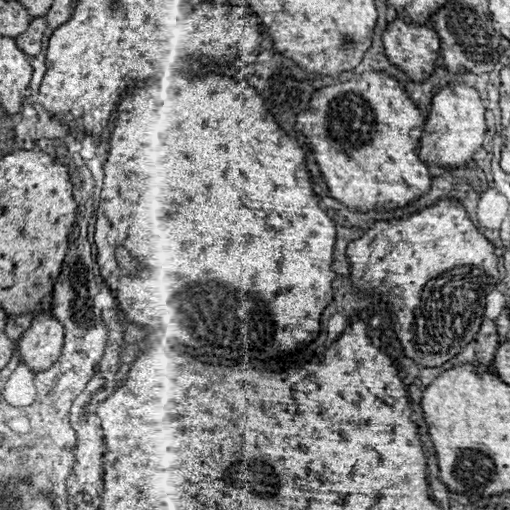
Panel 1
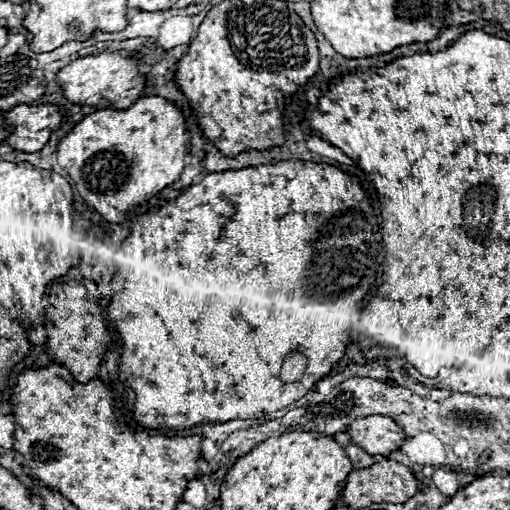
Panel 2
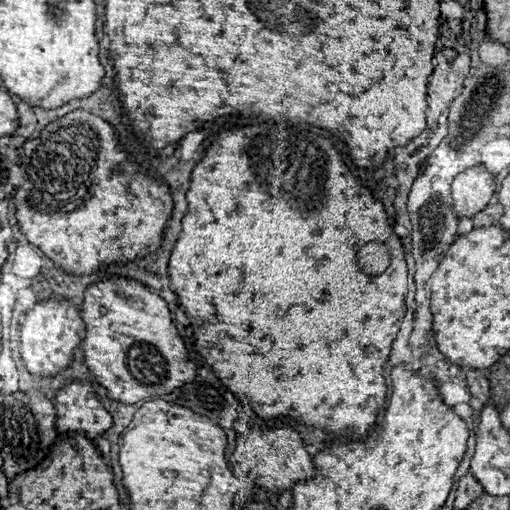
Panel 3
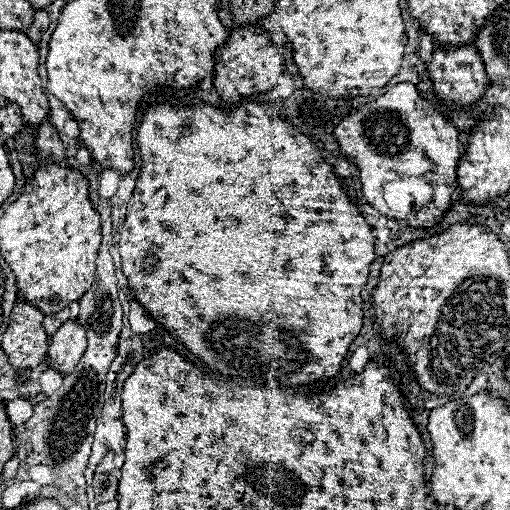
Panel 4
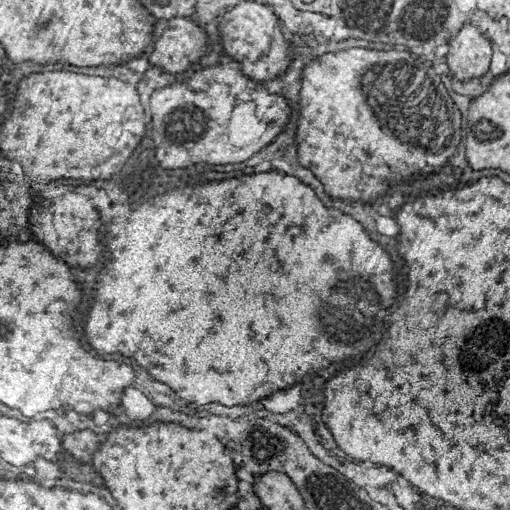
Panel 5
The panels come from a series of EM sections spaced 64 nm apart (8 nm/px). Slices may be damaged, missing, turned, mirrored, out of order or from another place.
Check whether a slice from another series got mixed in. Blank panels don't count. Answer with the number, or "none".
none

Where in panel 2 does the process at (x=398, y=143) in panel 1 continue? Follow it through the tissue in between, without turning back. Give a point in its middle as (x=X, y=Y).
(x=119, y=156)

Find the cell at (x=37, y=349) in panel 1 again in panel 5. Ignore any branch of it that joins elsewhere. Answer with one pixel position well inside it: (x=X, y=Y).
(x=277, y=492)

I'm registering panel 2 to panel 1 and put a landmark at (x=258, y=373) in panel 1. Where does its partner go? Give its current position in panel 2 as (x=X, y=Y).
(x=382, y=219)

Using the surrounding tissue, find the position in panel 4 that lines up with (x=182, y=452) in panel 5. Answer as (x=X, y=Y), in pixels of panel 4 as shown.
(x=77, y=250)

